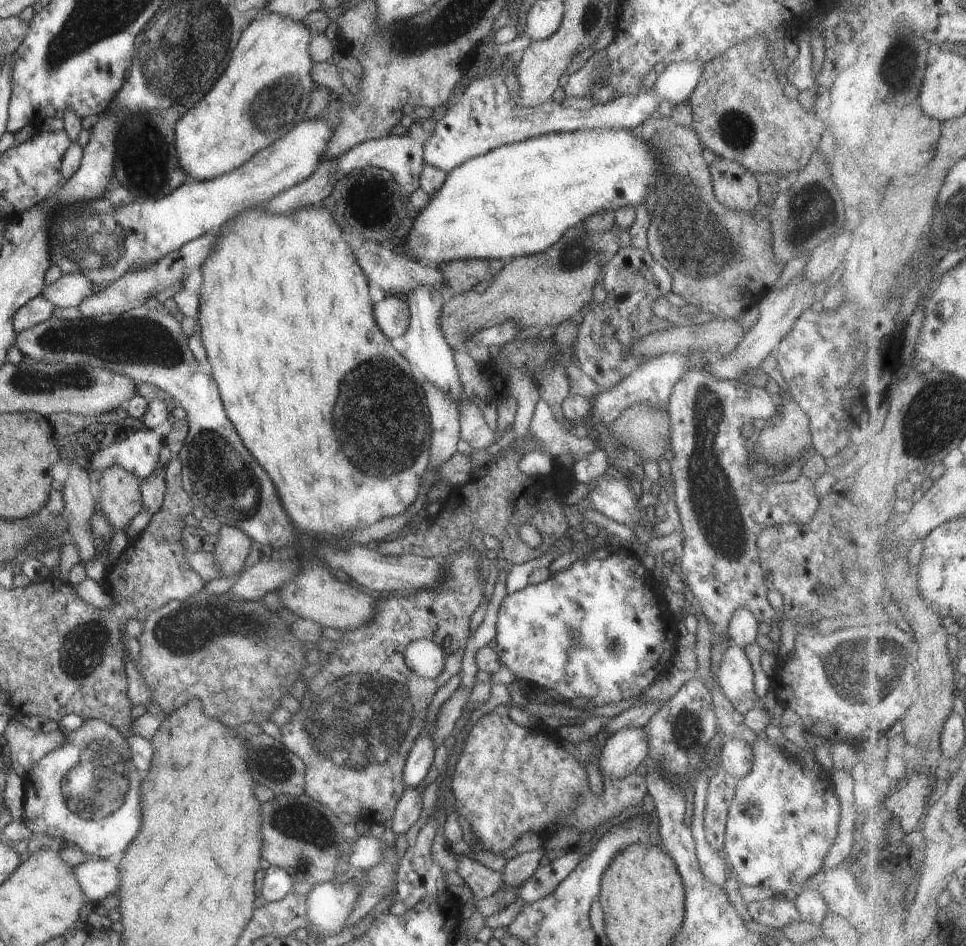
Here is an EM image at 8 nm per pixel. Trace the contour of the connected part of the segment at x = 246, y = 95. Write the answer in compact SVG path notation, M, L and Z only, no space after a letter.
M261 11L257 17L247 24L241 31L240 37L235 45L235 50L230 52L231 60L228 60L227 68L224 68L223 74L213 83L211 90L206 92L201 97L201 100L195 102L195 104L175 122L175 150L177 150L177 158L179 158L178 163L184 170L186 176L189 176L189 179L194 178L198 181L209 180L210 178L215 178L220 174L237 168L237 166L243 164L248 158L251 158L255 152L265 148L265 146L271 144L273 140L277 140L279 136L283 136L287 130L291 130L291 128L293 128L295 124L299 124L303 118L307 118L305 108L309 106L309 96L316 85L311 81L311 77L309 76L311 64L313 64L308 53L310 38L311 34L308 28L301 21L294 21L291 17L282 17L277 13L265 13Z

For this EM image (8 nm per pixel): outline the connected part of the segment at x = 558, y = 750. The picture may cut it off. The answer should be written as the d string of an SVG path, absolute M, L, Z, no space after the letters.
M496 709L480 717L472 725L464 740L462 752L456 762L451 780L451 792L454 794L456 814L469 823L473 836L483 844L484 850L502 854L505 848L513 846L516 838L531 831L543 837L555 830L555 822L575 827L586 839L598 824L617 816L627 806L641 805L645 796L644 776L635 771L622 779L609 779L602 776L604 789L600 795L593 795L588 787L586 770L563 746L549 742L537 734L531 734L529 728L519 727L509 720L506 712Z

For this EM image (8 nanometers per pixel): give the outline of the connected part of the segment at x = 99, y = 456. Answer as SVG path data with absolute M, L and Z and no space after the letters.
M153 429L130 431L122 441L113 441L109 446L93 453L88 468L101 471L116 464L136 477L144 479L159 465L157 456L161 444L163 437L156 434Z

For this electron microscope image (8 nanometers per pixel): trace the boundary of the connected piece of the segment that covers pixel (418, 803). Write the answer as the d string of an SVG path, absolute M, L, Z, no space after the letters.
M406 786L402 790L401 798L395 805L391 820L391 831L398 836L405 834L409 827L420 817L422 811L422 792L417 786Z

